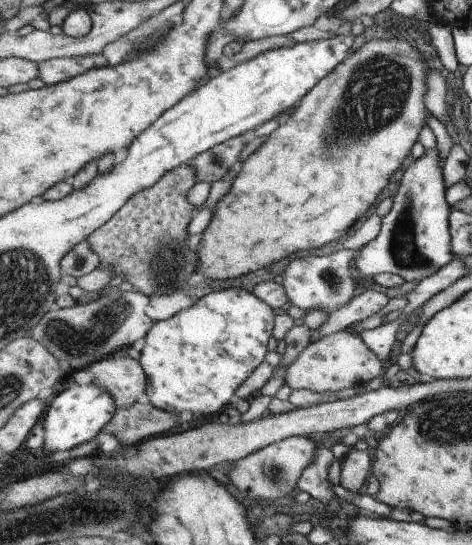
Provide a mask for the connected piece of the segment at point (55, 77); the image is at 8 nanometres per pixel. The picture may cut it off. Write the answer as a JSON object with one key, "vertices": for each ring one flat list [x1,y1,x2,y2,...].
{"vertices":[[101,55,95,57,87,57,87,59,51,59,47,63,39,63,41,65,41,81,49,87,67,83,71,79,77,79,85,73,97,71,97,69,105,69,109,67,109,61]]}

